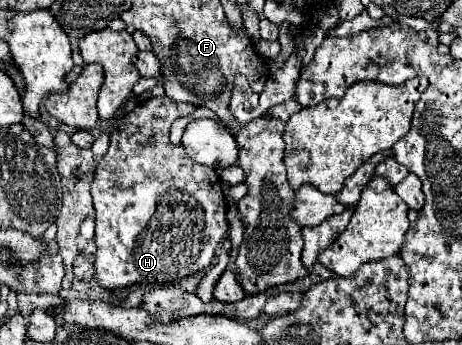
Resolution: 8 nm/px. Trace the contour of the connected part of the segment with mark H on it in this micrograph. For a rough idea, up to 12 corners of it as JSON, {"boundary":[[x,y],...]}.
{"boundary":[[127,113],[95,169],[95,279],[173,285],[227,233],[215,169]]}

